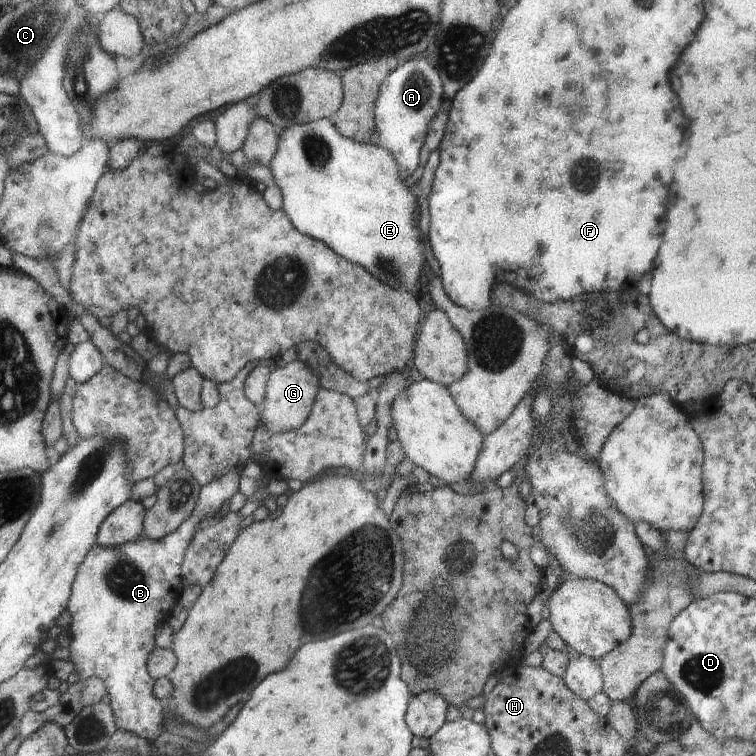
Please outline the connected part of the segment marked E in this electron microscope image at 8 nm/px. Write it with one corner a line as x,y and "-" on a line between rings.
321,118
283,130
279,136
278,152
269,168
284,198
282,209
302,234
332,246
336,254
344,254
344,258
352,258
352,262
360,262
360,266
368,266
376,278
384,278
384,282
392,282
392,286
413,291
418,288
416,280
422,262
424,268
428,265
426,256
422,256
424,228
420,230
420,226
412,222
416,198
400,182
399,163
388,150
371,143
348,140
330,118

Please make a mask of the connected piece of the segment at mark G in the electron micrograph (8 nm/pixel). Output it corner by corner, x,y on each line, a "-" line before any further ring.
289,362
284,367
275,366
268,381
266,400
261,403
260,420
270,432
288,432
299,429
311,416
319,392
319,378
302,362

